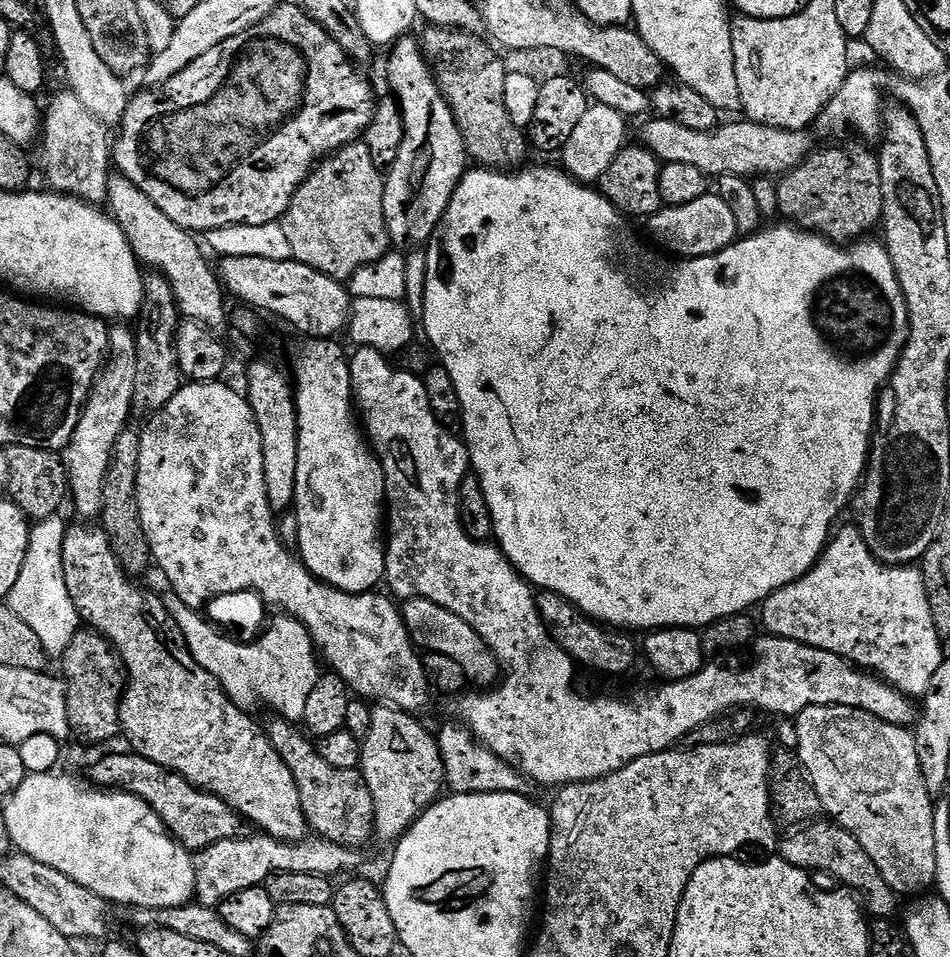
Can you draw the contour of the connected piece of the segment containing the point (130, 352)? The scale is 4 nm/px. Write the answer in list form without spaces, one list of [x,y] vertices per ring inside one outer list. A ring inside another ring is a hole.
[[[116,326],[109,331],[109,353],[107,361],[96,379],[92,393],[84,404],[74,430],[72,440],[66,449],[68,465],[68,491],[79,516],[84,520],[97,519],[101,512],[102,490],[106,486],[106,474],[114,454],[114,442],[118,434],[129,427],[128,416],[133,415],[134,381],[138,374],[138,354],[136,353],[136,334],[131,327]]]

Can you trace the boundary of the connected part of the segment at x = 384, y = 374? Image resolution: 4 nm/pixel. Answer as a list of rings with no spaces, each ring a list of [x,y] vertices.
[[[357,347],[350,356],[352,366],[352,394],[354,397],[355,407],[358,409],[359,419],[362,421],[363,431],[366,433],[367,443],[370,445],[377,461],[384,471],[384,499],[386,501],[386,545],[384,557],[384,575],[385,583],[388,584],[393,594],[398,596],[401,601],[410,600],[414,597],[424,597],[428,601],[434,602],[436,605],[442,606],[451,613],[462,618],[467,625],[474,627],[475,632],[483,638],[496,659],[501,664],[501,669],[505,676],[499,681],[495,690],[476,690],[473,696],[464,694],[459,697],[460,700],[460,716],[465,725],[470,729],[471,735],[475,737],[480,744],[484,745],[489,751],[502,760],[508,761],[509,764],[515,766],[521,776],[532,780],[536,784],[556,784],[555,786],[563,786],[566,784],[581,784],[587,780],[597,780],[603,776],[608,776],[611,772],[622,770],[630,762],[634,762],[643,756],[650,754],[658,754],[659,752],[669,751],[675,742],[683,741],[684,736],[690,734],[691,731],[698,730],[704,723],[710,723],[712,720],[718,720],[728,716],[733,709],[751,709],[764,712],[773,712],[776,718],[795,718],[800,715],[802,710],[813,708],[814,706],[846,706],[847,708],[857,708],[863,712],[874,714],[878,718],[882,718],[882,722],[890,722],[901,726],[908,726],[914,720],[914,704],[909,697],[903,692],[893,688],[890,684],[885,684],[879,676],[869,674],[867,671],[861,670],[848,661],[841,658],[838,654],[830,654],[826,650],[818,650],[809,644],[803,644],[797,640],[790,638],[782,638],[781,636],[772,636],[769,639],[768,653],[760,656],[753,662],[749,668],[744,668],[741,672],[731,672],[728,668],[711,668],[705,666],[701,668],[698,674],[694,674],[690,678],[682,678],[681,680],[670,680],[661,683],[661,688],[648,688],[645,692],[636,692],[629,700],[619,700],[616,696],[583,696],[576,689],[576,672],[578,673],[578,665],[576,661],[571,660],[563,652],[555,642],[548,628],[542,622],[540,611],[536,605],[537,593],[531,584],[512,567],[503,552],[495,545],[488,542],[471,540],[466,534],[466,530],[460,521],[460,487],[465,476],[470,472],[470,461],[468,459],[468,449],[465,441],[459,435],[453,434],[449,429],[443,428],[438,422],[438,418],[434,414],[434,410],[430,410],[430,398],[426,398],[426,386],[423,379],[409,372],[405,372],[403,368],[394,366],[387,355],[378,350],[370,350],[369,348]]]

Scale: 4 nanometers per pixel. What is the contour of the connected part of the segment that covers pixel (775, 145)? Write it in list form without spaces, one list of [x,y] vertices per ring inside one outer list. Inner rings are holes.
[[[652,118],[640,132],[639,143],[651,150],[661,165],[683,162],[702,170],[709,178],[722,176],[743,176],[745,178],[779,178],[790,169],[798,167],[813,151],[814,144],[808,141],[807,131],[791,132],[781,128],[770,128],[765,124],[721,123],[711,132],[690,130],[690,126],[678,126],[678,122]]]

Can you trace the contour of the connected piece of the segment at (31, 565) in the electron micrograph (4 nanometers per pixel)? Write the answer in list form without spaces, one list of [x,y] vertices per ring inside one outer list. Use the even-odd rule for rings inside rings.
[[[57,514],[31,525],[26,562],[22,562],[22,574],[18,574],[18,582],[14,582],[14,590],[10,590],[6,601],[14,614],[18,614],[18,618],[22,618],[22,622],[26,622],[26,626],[30,626],[34,634],[38,634],[38,642],[42,642],[42,646],[52,658],[63,657],[66,646],[70,646],[74,634],[82,628],[80,615],[76,613],[76,607],[70,598],[70,590],[66,590],[66,574],[62,570],[62,542],[70,527],[69,521],[64,521],[62,517],[63,515]]]

